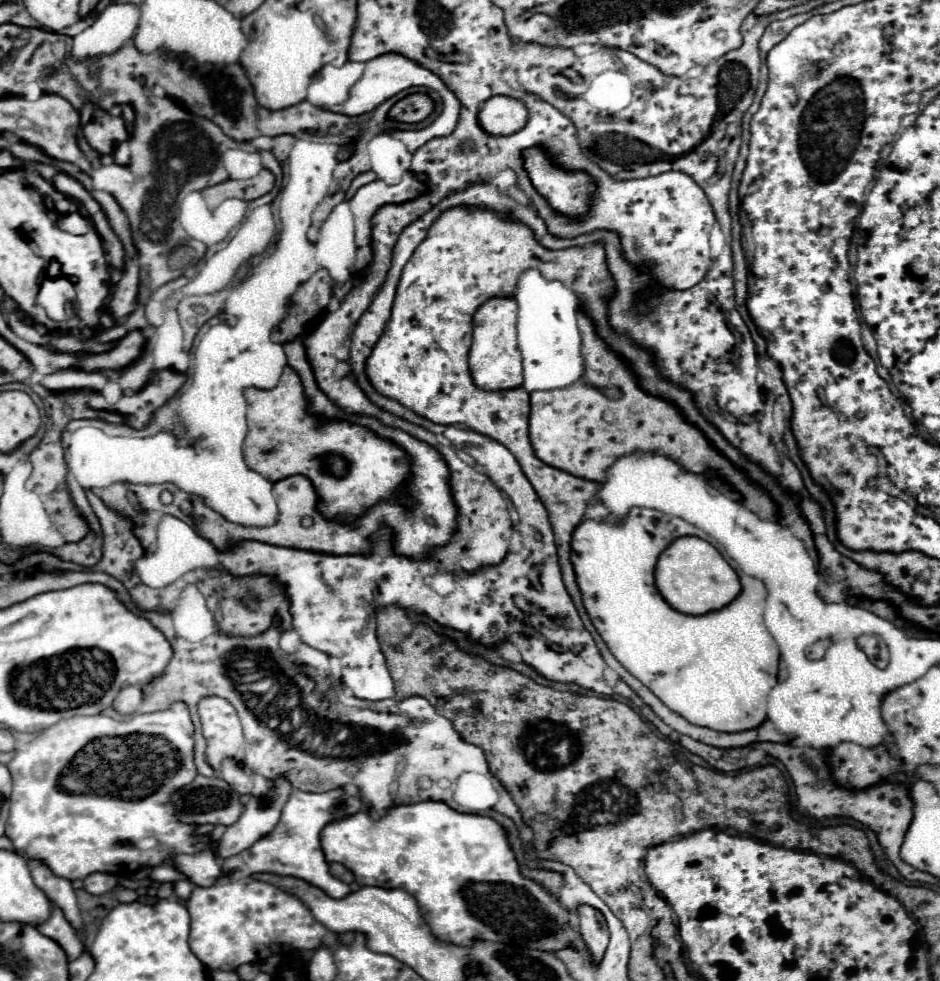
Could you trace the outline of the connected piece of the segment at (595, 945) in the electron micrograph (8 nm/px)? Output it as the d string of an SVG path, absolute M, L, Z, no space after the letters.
M580 906L578 908L578 920L580 920L580 934L582 940L592 954L592 960L598 964L604 958L604 952L608 948L608 932L600 928L596 920L596 912L592 906Z

